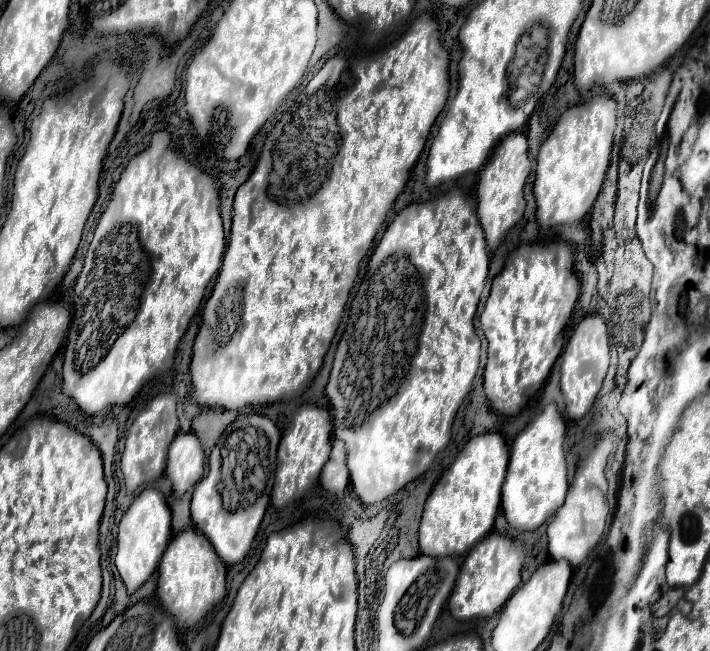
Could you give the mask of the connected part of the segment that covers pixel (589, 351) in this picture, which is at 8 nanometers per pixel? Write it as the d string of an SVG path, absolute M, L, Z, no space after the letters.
M586 316L574 330L570 342L566 344L562 352L562 394L566 398L566 414L570 420L580 420L594 404L602 380L606 376L608 364L610 364L610 352L608 352L608 330L600 316Z

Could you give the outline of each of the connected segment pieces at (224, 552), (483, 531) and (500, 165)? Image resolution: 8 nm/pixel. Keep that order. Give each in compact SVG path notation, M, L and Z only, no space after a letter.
M222 442L212 450L212 454L208 458L208 474L196 484L196 488L192 492L192 520L194 520L196 528L208 536L210 544L214 546L214 550L226 564L238 564L248 554L248 550L254 542L254 536L256 536L260 522L264 518L264 512L268 508L268 498L260 496L252 506L248 506L244 510L236 510L232 514L222 506L222 498L218 492L218 482L222 478L220 448L222 448Z
M498 432L480 434L468 440L426 500L418 530L422 554L466 556L470 548L492 530L500 508L500 490L508 468L508 458L510 450Z
M512 132L506 136L498 146L496 152L490 156L478 184L478 220L486 232L488 248L494 252L500 242L506 238L508 230L522 218L526 210L524 200L524 184L530 174L530 160L528 160L528 142L522 132Z

